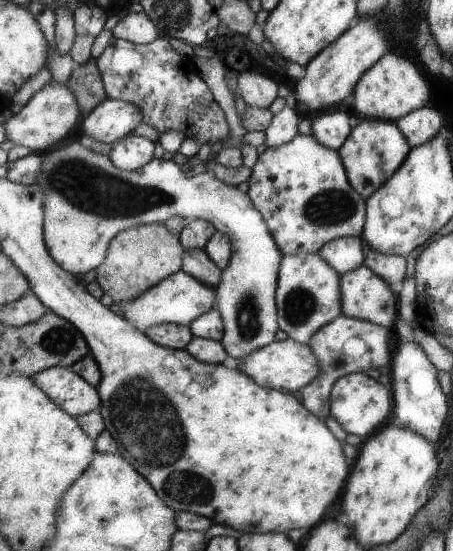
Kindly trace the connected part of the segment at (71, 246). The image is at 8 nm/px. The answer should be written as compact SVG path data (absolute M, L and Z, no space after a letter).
M75 141L63 149L44 153L42 176L36 181L43 189L46 222L44 235L51 255L63 269L78 277L89 273L104 260L107 243L115 235L135 225L161 223L171 216L210 221L211 225L230 239L232 256L230 263L222 269L222 280L214 293L217 303L214 307L222 316L225 331L220 339L227 355L241 361L258 349L273 341L277 331L275 323L275 289L278 283L278 267L281 264L282 250L279 249L271 230L263 221L262 214L251 203L250 197L236 187L225 185L207 169L198 168L193 175L187 175L180 165L163 158L151 160L137 171L120 170L110 158L83 147Z

